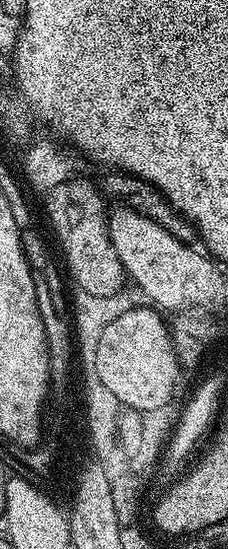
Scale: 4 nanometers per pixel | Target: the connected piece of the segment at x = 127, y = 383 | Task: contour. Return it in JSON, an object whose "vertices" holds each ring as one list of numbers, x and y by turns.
{"vertices":[[137,305,110,321,98,338,96,376,110,386,125,408,133,407,137,413,157,406,158,401,166,398,170,376,176,372,176,348,163,317,155,306]]}

